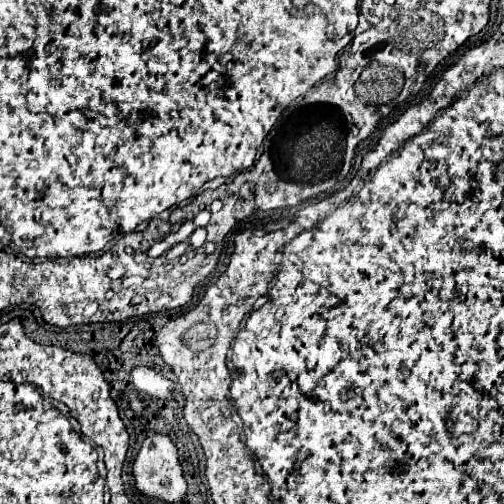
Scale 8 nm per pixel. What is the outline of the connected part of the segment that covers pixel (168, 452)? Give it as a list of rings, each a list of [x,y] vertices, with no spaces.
[[[163,434],[148,435],[133,461],[135,487],[145,497],[155,497],[167,503],[181,502],[187,491],[187,482],[179,461],[178,450],[171,439]]]

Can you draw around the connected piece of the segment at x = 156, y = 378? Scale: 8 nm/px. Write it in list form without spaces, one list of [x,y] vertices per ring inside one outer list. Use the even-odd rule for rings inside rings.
[[[133,367],[131,377],[133,377],[133,385],[147,395],[165,399],[173,391],[173,383],[149,367]]]

